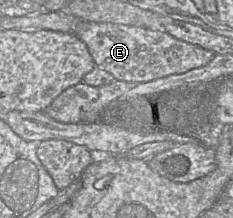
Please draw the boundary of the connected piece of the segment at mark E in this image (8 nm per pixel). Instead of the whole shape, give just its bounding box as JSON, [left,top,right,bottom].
[76,22,215,82]

